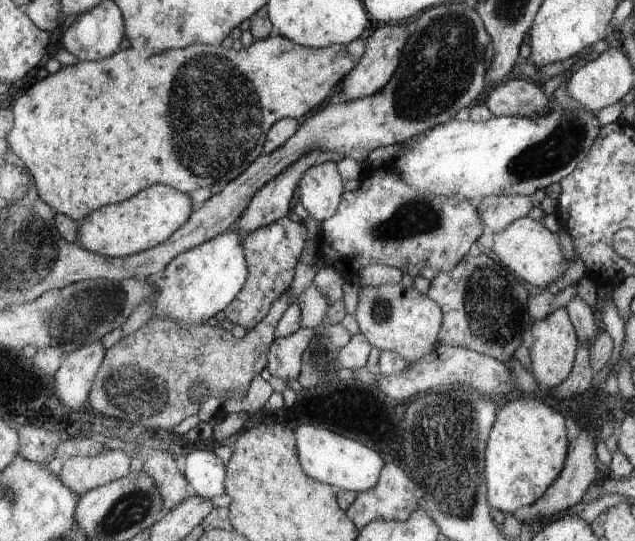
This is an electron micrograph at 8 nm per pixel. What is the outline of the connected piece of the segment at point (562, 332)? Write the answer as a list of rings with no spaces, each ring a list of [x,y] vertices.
[[[557,308],[551,312],[549,317],[534,321],[529,331],[527,343],[530,350],[531,373],[541,387],[547,389],[557,387],[559,383],[564,382],[571,375],[579,338],[567,309]]]

